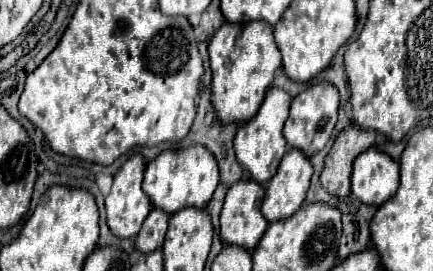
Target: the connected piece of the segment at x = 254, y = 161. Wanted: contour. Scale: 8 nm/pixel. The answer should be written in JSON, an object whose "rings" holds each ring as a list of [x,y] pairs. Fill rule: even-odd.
{"rings":[[[270,87],[266,91],[266,99],[264,99],[262,107],[258,109],[258,113],[250,121],[246,121],[238,127],[238,133],[236,133],[236,139],[234,139],[236,159],[246,171],[250,171],[252,179],[262,183],[262,185],[266,185],[276,175],[276,169],[278,169],[284,153],[288,151],[286,139],[282,135],[282,127],[286,123],[290,103],[292,103],[292,97],[284,89]]]}

